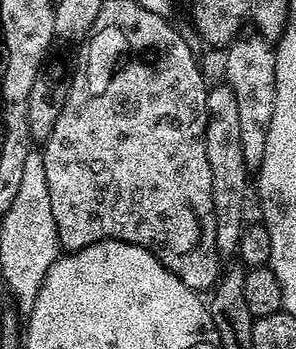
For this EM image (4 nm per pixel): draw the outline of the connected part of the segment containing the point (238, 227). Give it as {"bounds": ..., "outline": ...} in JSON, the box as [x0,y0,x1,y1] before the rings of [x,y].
{"bounds":[205,83,253,255],"outline":[[[219,83],[219,85],[212,84],[207,91],[207,126],[205,127],[205,159],[209,159],[209,175],[213,175],[213,209],[215,211],[215,251],[216,254],[222,255],[222,253],[231,253],[231,255],[238,254],[239,240],[243,234],[245,228],[245,222],[247,217],[247,192],[252,192],[253,189],[253,177],[249,172],[249,166],[245,159],[245,151],[241,151],[241,119],[237,116],[237,97],[233,95],[233,91],[228,87],[226,83]]]}

